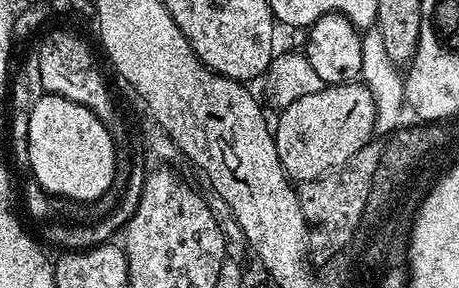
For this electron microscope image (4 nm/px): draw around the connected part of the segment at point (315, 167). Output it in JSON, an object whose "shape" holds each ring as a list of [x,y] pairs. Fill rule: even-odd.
{"shape":[[[362,81],[324,85],[309,97],[297,97],[278,115],[279,120],[273,123],[277,157],[288,179],[299,183],[336,171],[376,134],[373,93]]]}

